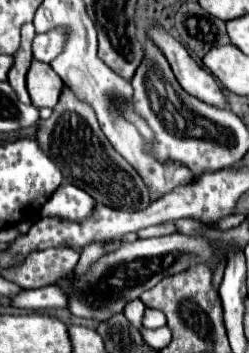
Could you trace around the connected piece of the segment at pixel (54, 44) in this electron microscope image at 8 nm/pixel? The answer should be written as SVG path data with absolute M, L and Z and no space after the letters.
M55 27L49 33L41 33L33 39L33 57L43 63L51 63L67 43L67 27Z

